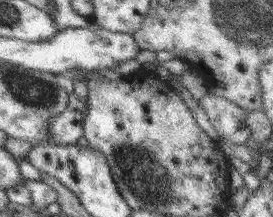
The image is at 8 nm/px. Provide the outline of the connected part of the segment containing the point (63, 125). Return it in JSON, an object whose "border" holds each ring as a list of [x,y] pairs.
{"border":[[[75,93],[69,94],[69,103],[63,112],[51,115],[46,120],[46,142],[58,146],[75,145],[84,135],[83,106],[87,100],[79,98]]]}

